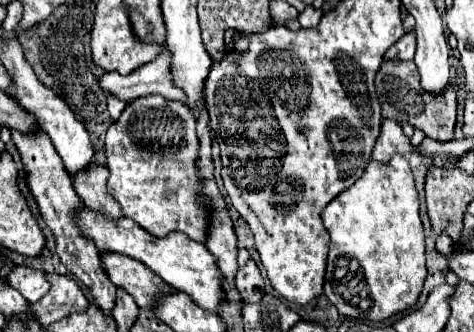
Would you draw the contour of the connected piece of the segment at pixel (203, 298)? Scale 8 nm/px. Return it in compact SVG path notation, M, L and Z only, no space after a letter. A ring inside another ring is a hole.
M90 209L80 213L78 227L86 237L90 237L96 243L100 251L108 249L108 251L116 251L116 253L124 253L134 259L140 259L156 275L160 275L168 285L188 293L206 311L216 313L220 309L220 303L224 303L224 275L220 275L218 271L216 257L202 243L196 243L182 233L172 233L172 235L166 235L164 239L158 239L126 217L114 221Z

